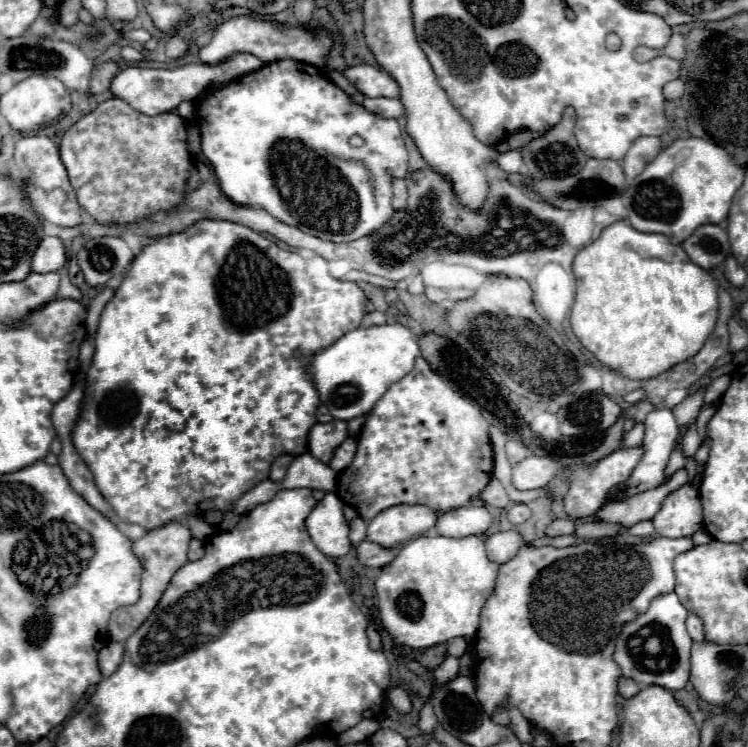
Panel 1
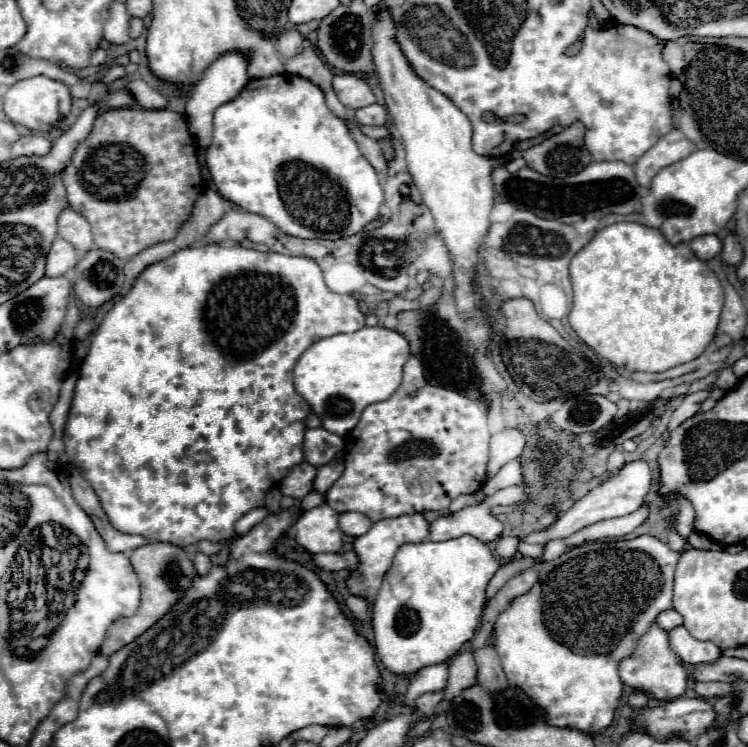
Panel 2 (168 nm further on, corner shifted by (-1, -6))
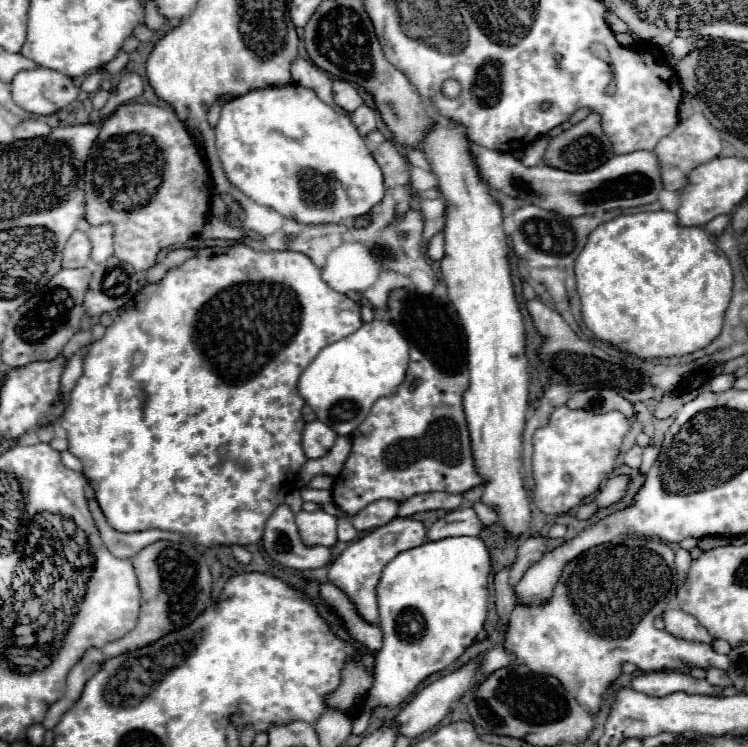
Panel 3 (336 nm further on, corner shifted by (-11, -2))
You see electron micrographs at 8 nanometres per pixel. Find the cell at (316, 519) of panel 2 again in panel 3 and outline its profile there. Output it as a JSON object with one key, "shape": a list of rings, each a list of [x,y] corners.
{"shape":[[[298,511],[294,517],[304,543],[324,547],[332,547],[336,543],[336,517],[328,515],[326,511]]]}

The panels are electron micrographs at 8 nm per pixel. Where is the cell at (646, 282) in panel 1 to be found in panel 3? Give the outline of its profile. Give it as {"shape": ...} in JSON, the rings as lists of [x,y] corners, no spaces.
{"shape":[[[642,211],[642,213],[634,213],[634,215],[620,215],[612,221],[602,223],[600,227],[596,227],[596,231],[592,231],[592,235],[588,237],[588,243],[584,247],[584,251],[578,255],[576,259],[576,287],[578,287],[578,295],[582,301],[582,317],[586,327],[604,341],[610,341],[612,345],[620,347],[622,351],[634,353],[642,359],[650,359],[650,357],[682,357],[688,353],[694,353],[702,347],[706,347],[708,343],[712,343],[720,331],[722,331],[722,323],[724,323],[724,311],[730,303],[732,297],[732,269],[730,269],[730,261],[724,255],[724,251],[714,243],[712,235],[708,235],[702,227],[680,227],[676,223],[676,213],[670,211]]]}

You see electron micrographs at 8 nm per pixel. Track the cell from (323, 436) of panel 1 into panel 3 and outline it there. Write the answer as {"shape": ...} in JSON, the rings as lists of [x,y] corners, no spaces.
{"shape":[[[320,421],[306,423],[304,433],[302,433],[302,449],[304,449],[304,453],[306,453],[308,459],[322,457],[334,445],[336,437],[338,435],[328,425],[324,425]]]}

